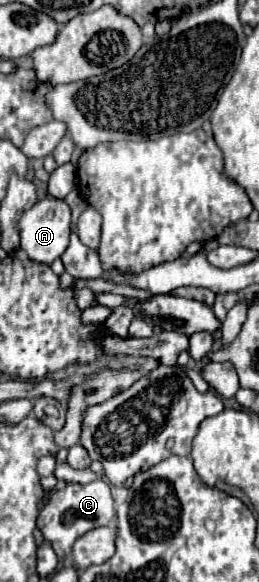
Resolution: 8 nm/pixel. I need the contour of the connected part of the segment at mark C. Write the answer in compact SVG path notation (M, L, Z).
M97 479L87 485L71 483L63 491L55 491L49 499L49 503L43 507L43 511L37 517L37 527L41 529L43 537L51 541L55 553L59 559L65 559L71 553L73 543L85 535L91 529L105 527L113 521L115 517L115 507L113 507L113 497L109 491L109 485L103 479Z

